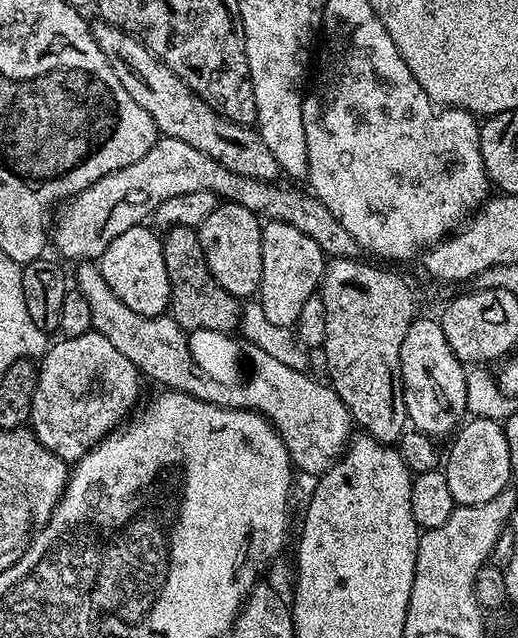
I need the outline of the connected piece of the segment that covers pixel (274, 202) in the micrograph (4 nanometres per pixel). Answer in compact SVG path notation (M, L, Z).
M166 137L156 138L153 149L141 157L141 161L133 161L133 165L125 165L125 169L117 169L99 179L89 189L74 196L62 208L59 224L53 227L53 247L56 247L67 259L74 261L95 261L105 253L105 249L113 241L113 237L121 237L125 229L133 229L152 216L169 197L181 193L197 193L212 191L220 200L228 203L239 203L267 221L293 225L293 229L301 229L305 237L313 237L324 256L331 259L358 259L361 248L353 236L325 209L325 205L310 190L298 191L298 186L282 187L282 182L268 181L245 177L235 173L233 169L225 169L213 157L201 153L201 149L193 149L193 145L185 145L185 141L177 141Z

